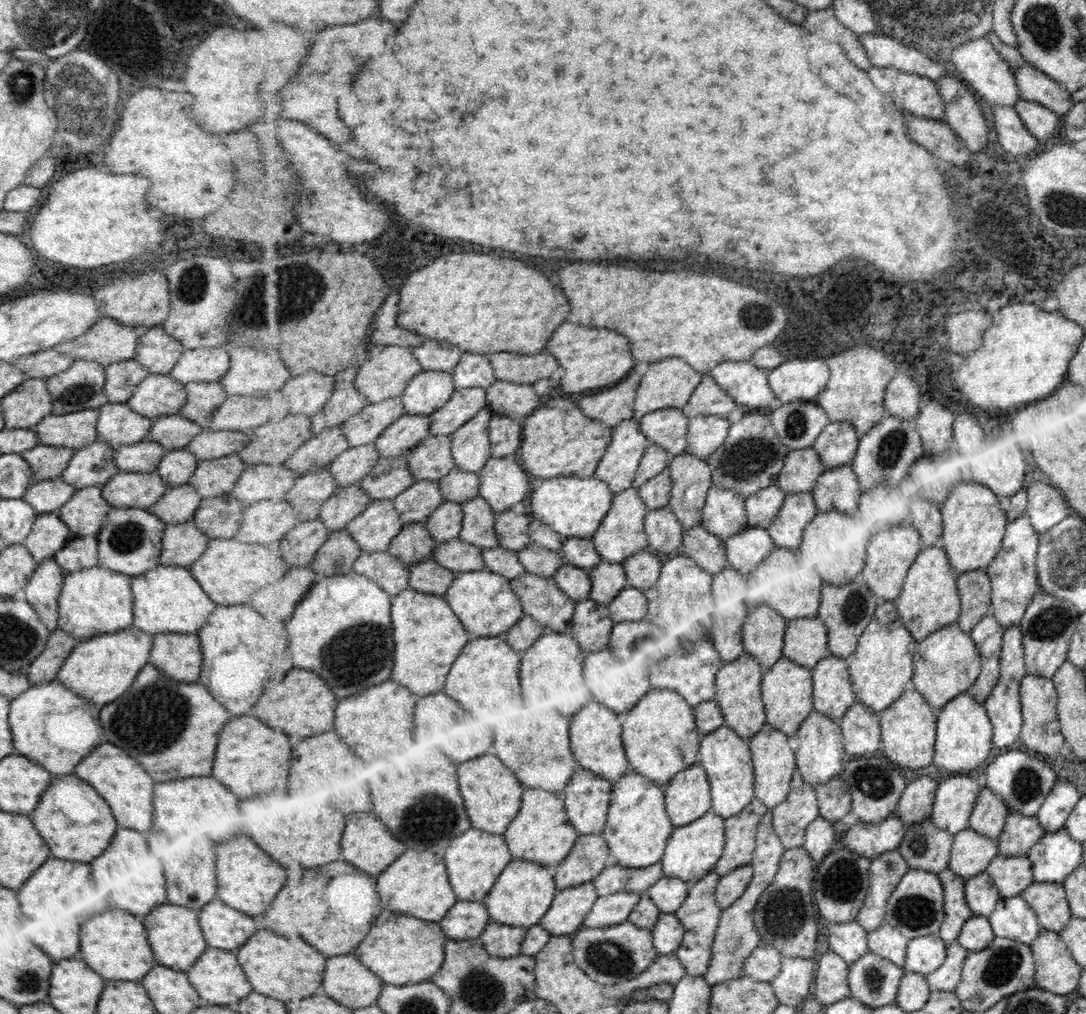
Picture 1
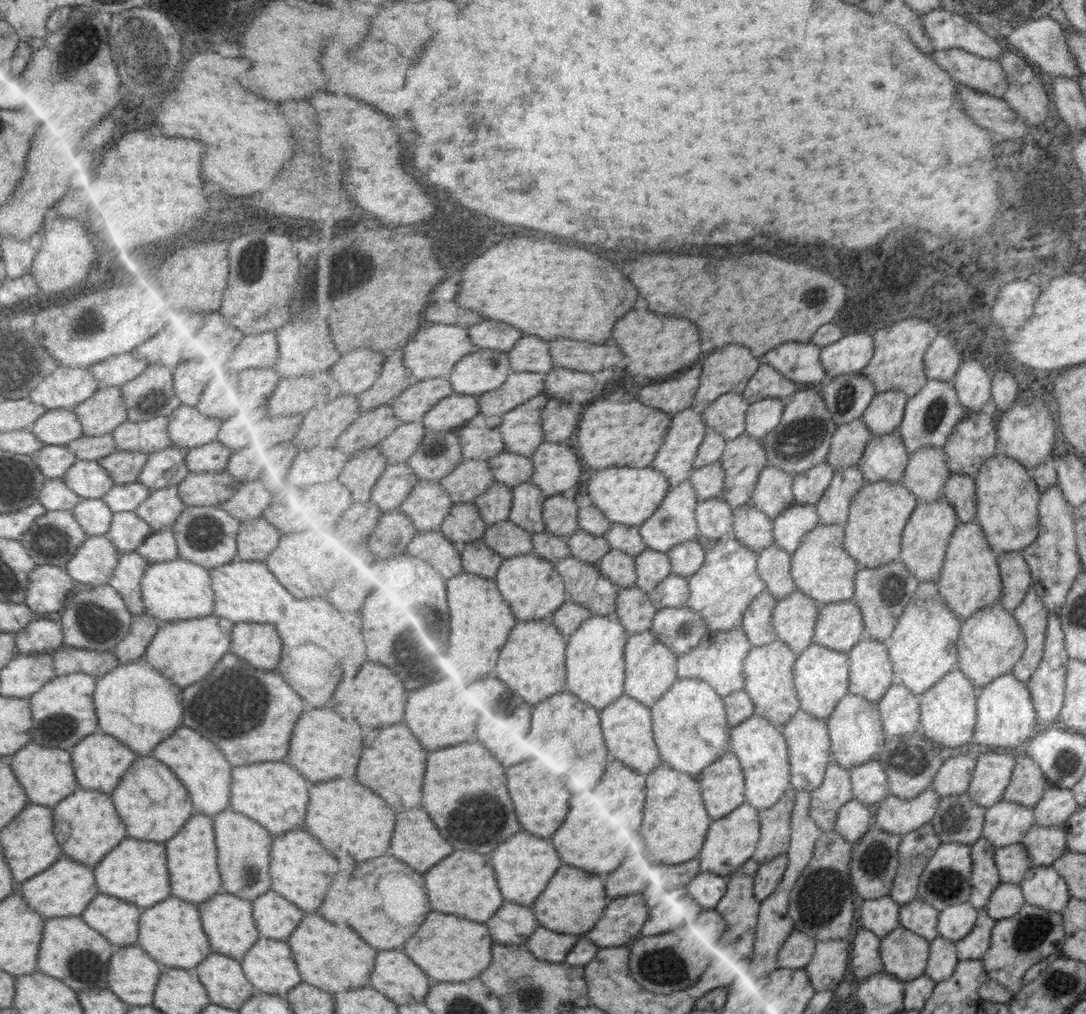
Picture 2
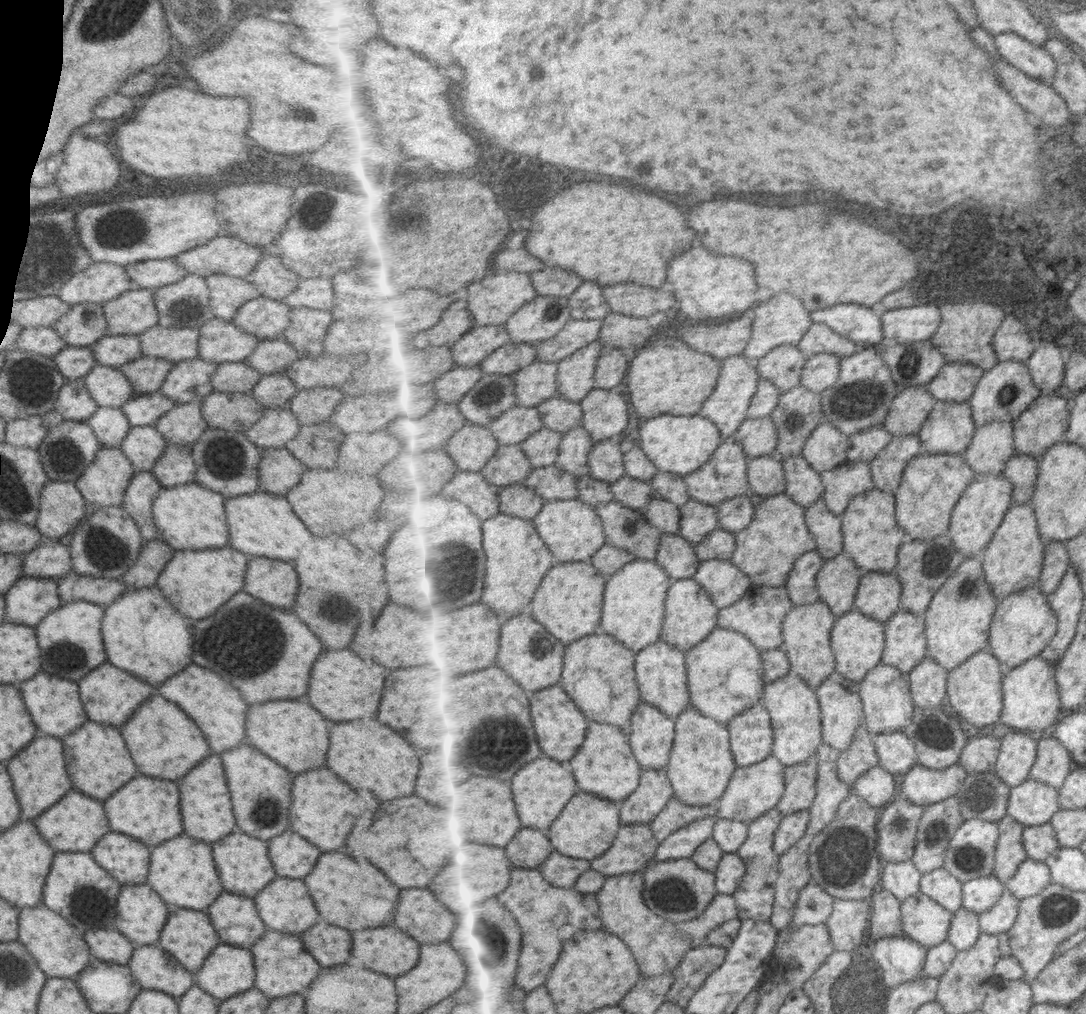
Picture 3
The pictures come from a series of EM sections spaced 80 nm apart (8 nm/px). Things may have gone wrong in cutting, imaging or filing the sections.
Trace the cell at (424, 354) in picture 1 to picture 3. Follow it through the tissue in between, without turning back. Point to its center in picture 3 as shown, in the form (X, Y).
(553, 280)

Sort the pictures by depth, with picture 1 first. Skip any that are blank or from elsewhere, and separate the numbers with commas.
1, 2, 3

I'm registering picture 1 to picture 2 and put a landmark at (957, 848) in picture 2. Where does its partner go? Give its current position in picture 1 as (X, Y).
(926, 873)

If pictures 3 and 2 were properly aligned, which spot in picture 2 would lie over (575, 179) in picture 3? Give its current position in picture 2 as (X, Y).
(516, 233)

